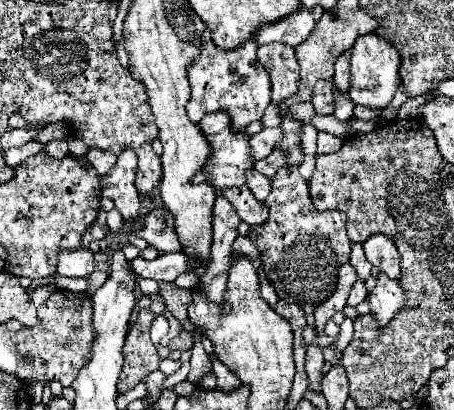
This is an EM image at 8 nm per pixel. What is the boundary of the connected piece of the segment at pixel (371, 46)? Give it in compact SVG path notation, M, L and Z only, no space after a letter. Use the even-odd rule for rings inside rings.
M364 34L356 38L350 58L350 98L354 104L368 108L386 108L394 98L394 92L400 88L400 52L388 44L382 36Z

